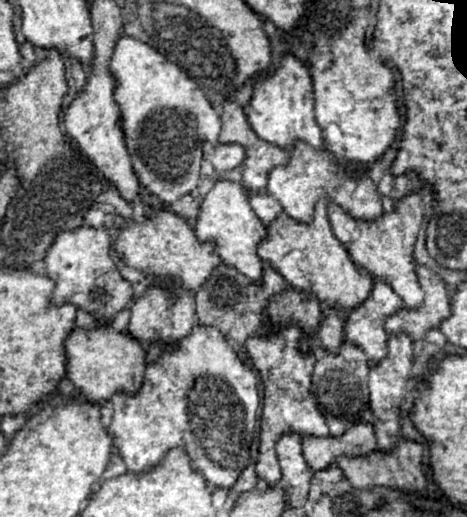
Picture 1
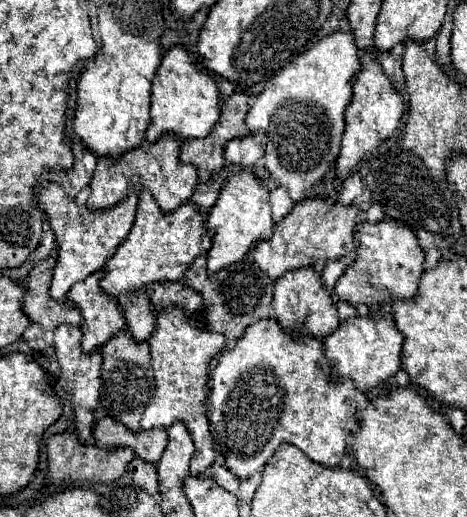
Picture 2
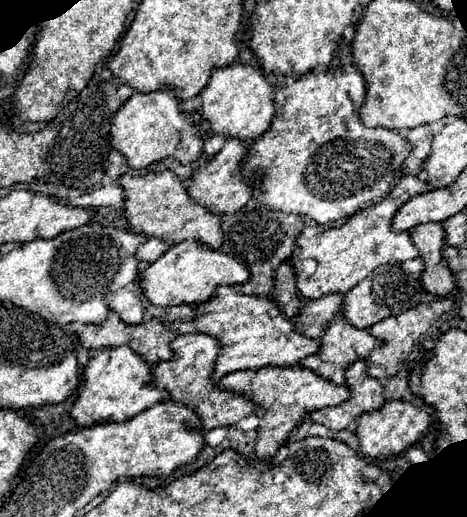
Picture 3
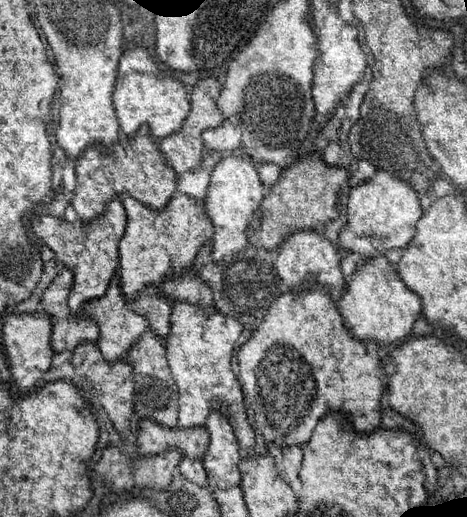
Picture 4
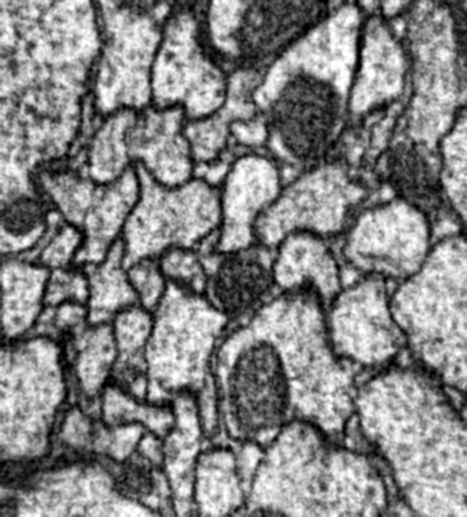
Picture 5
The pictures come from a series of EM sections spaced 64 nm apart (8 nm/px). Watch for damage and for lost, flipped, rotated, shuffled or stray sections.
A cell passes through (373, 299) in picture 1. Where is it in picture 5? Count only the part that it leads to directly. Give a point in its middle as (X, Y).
(109, 290)

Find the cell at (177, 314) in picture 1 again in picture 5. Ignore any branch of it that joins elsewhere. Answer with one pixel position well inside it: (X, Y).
(304, 260)

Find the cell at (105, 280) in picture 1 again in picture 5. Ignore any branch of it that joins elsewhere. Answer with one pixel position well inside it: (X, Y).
(393, 238)

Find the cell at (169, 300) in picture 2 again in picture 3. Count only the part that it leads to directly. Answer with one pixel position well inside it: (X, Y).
(284, 292)

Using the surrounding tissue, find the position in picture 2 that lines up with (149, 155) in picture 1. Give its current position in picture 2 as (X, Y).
(317, 155)

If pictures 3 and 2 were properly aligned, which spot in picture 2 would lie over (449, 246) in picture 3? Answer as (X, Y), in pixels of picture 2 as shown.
(135, 451)

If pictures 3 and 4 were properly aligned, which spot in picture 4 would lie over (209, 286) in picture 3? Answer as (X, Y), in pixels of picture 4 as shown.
(215, 226)

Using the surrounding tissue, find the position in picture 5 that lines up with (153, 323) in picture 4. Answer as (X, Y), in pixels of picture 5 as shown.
(141, 305)

